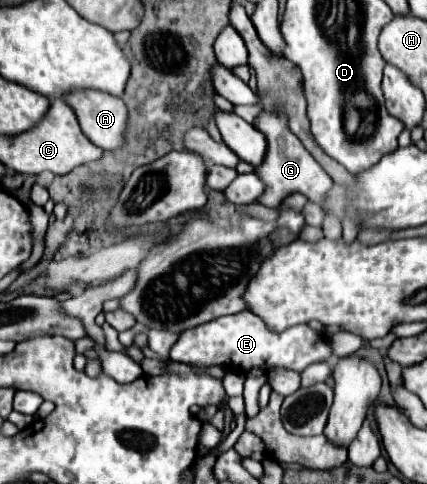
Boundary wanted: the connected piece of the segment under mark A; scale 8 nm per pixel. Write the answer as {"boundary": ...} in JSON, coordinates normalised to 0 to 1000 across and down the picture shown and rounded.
{"boundary":[[[178,186],[155,198],[155,211],[173,223],[215,298],[239,310],[276,310],[295,298],[300,223],[281,202],[230,186]]]}

